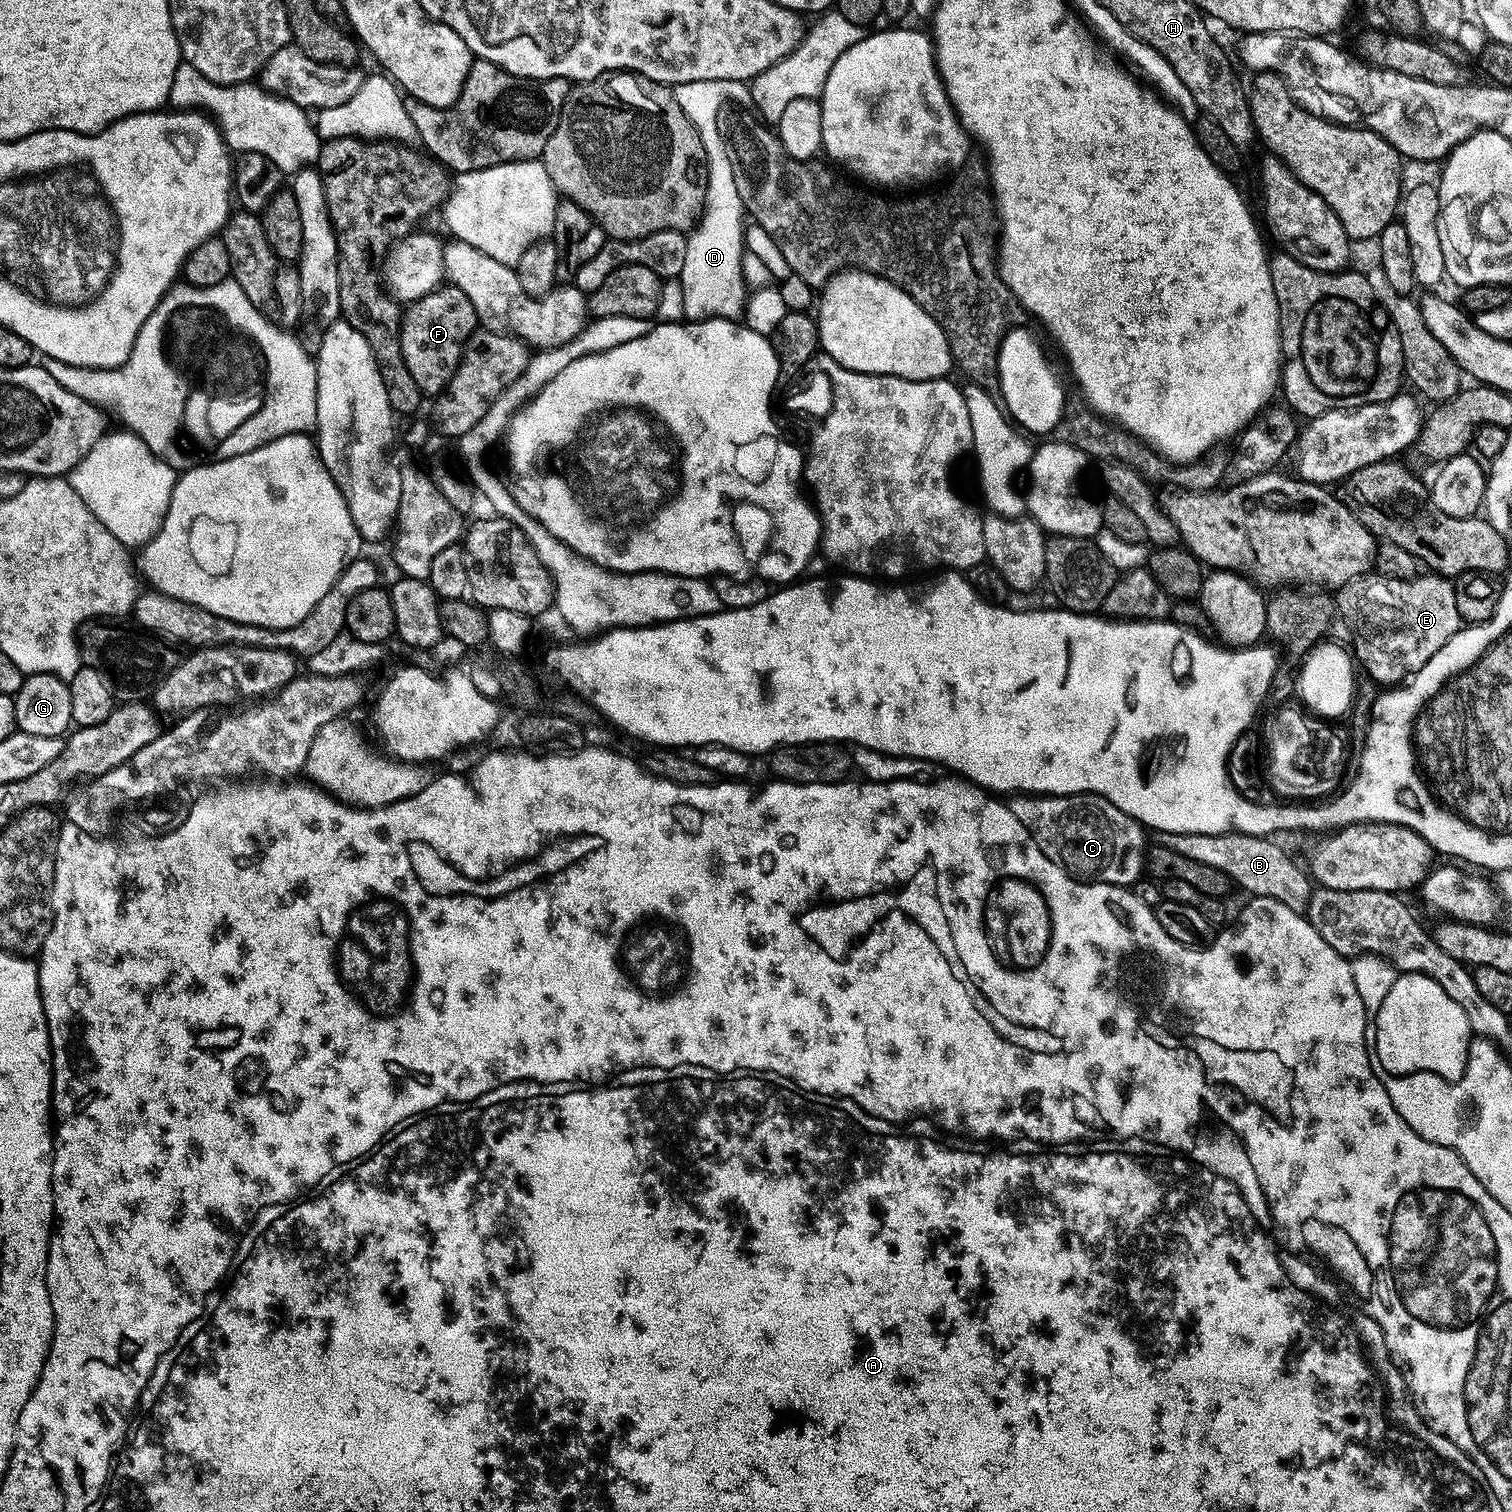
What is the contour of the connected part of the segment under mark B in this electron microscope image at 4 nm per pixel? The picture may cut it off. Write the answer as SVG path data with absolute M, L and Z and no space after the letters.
M1223 832L1222 834L1170 834L1159 833L1159 843L1173 848L1178 854L1205 866L1214 866L1222 870L1233 885L1242 887L1252 896L1274 898L1290 910L1303 913L1308 907L1308 900L1314 891L1309 873L1304 872L1275 844L1275 839L1267 836L1251 836L1245 832Z

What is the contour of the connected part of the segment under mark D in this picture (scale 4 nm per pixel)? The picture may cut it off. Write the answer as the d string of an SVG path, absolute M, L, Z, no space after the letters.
M699 80L698 82L682 82L672 88L674 98L678 106L690 118L690 122L700 131L704 146L704 159L708 166L708 187L704 197L704 214L696 227L691 229L686 246L686 263L682 266L679 279L682 286L684 301L684 315L689 321L694 320L734 320L739 321L744 314L744 307L748 305L750 289L744 283L744 271L740 265L744 261L746 245L744 245L744 220L746 221L746 209L742 198L738 194L738 186L734 186L734 170L728 157L728 151L724 140L718 131L716 115L726 103L724 96L725 81Z

